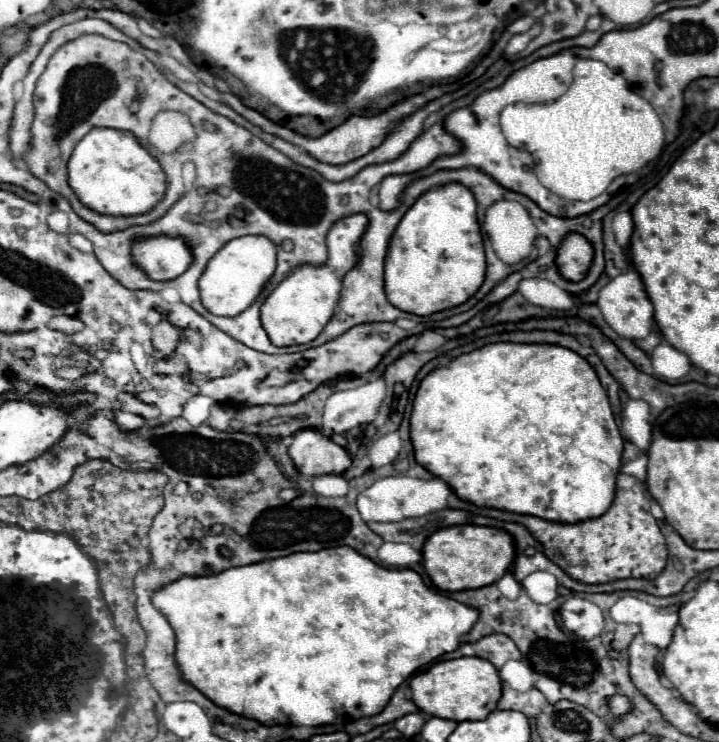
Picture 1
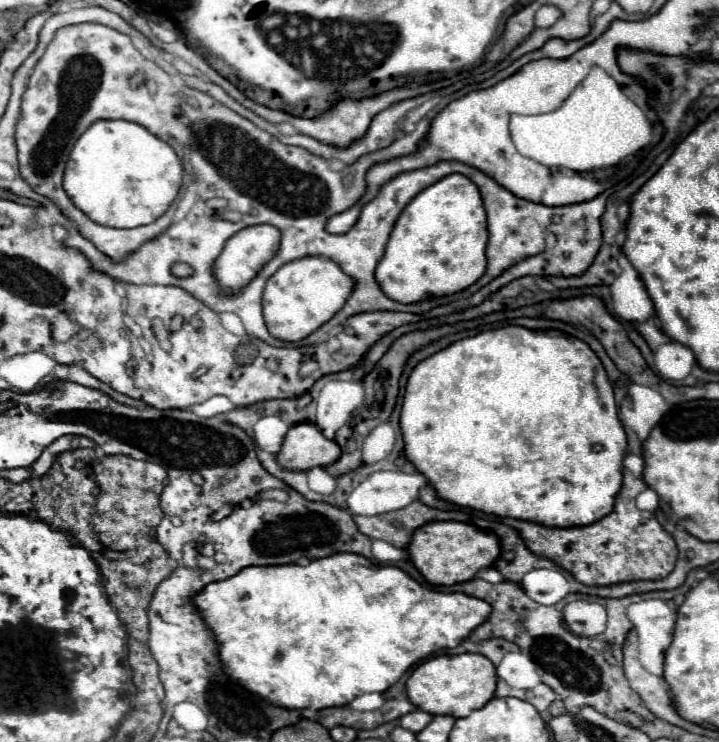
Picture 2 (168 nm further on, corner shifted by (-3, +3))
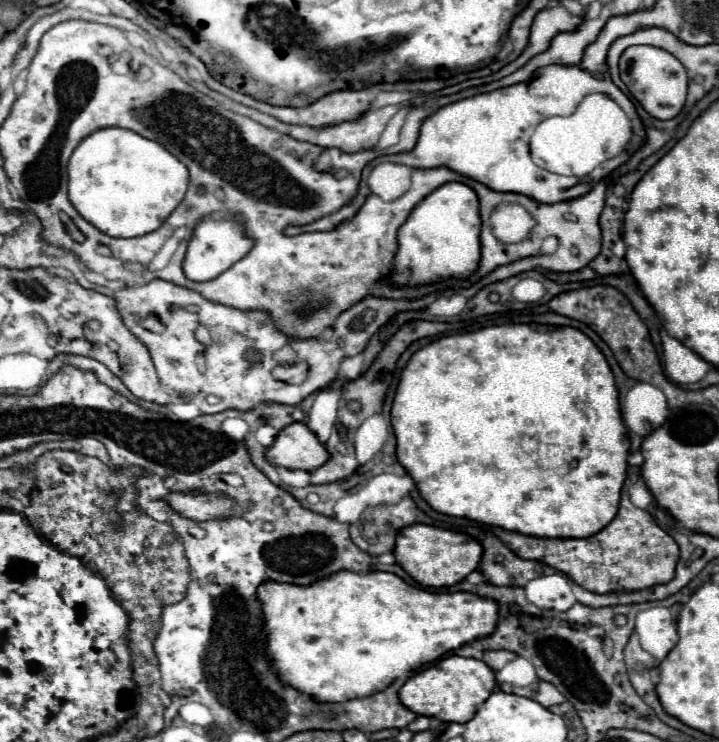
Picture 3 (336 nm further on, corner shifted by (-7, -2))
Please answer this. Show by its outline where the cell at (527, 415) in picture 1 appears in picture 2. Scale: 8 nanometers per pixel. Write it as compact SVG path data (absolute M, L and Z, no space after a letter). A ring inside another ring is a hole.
M508 325L500 329L482 331L474 337L454 341L446 349L420 361L406 383L406 393L402 399L400 411L400 429L404 439L404 455L408 461L428 479L436 495L448 503L478 509L496 517L524 519L540 523L544 527L582 527L600 521L614 507L614 499L622 485L622 459L626 455L626 433L618 419L618 409L612 393L612 385L604 371L604 365L596 353L582 339L552 333L552 331L534 331L518 325Z

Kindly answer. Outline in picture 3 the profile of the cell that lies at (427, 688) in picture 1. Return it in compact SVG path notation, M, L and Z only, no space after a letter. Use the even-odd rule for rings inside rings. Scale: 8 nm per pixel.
M450 656L438 664L432 664L420 672L416 672L400 690L400 700L406 708L420 716L438 718L440 722L468 722L478 706L488 700L488 696L496 688L494 672L488 664L474 658Z

